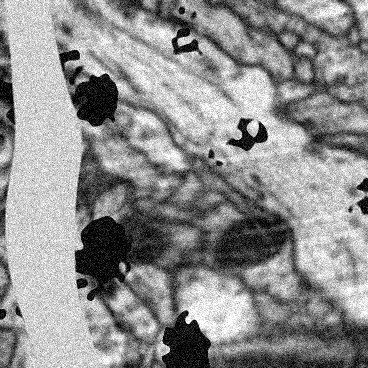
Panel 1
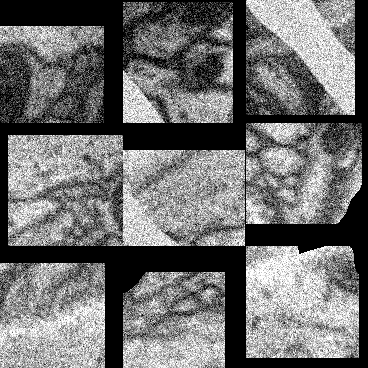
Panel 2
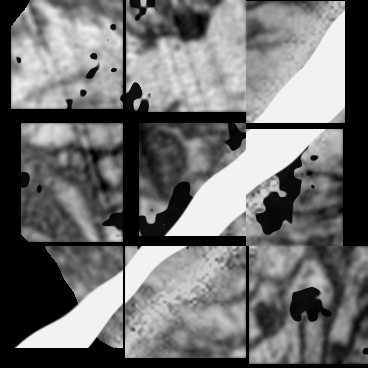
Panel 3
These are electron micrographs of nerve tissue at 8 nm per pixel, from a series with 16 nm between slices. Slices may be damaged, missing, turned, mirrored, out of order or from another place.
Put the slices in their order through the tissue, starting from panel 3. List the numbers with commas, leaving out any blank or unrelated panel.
3, 2, 1

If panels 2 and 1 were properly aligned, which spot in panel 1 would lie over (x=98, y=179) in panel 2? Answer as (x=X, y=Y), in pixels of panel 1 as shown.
(x=249, y=197)

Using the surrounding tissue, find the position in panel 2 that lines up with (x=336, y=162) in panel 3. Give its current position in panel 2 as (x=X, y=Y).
(x=181, y=235)

